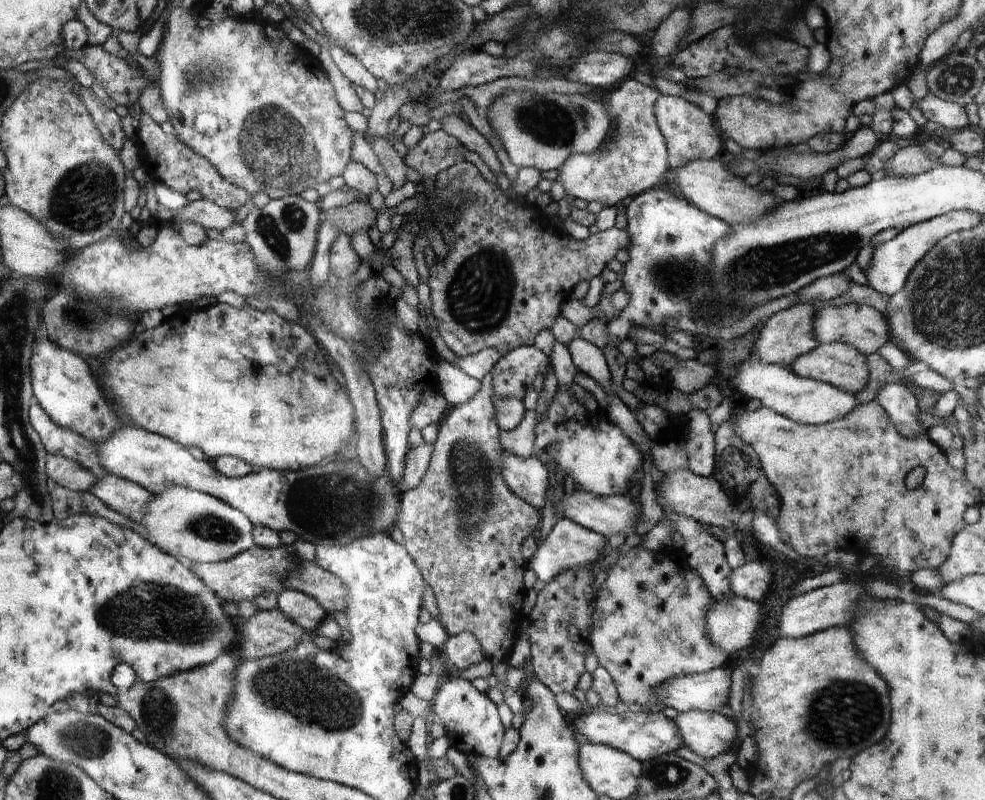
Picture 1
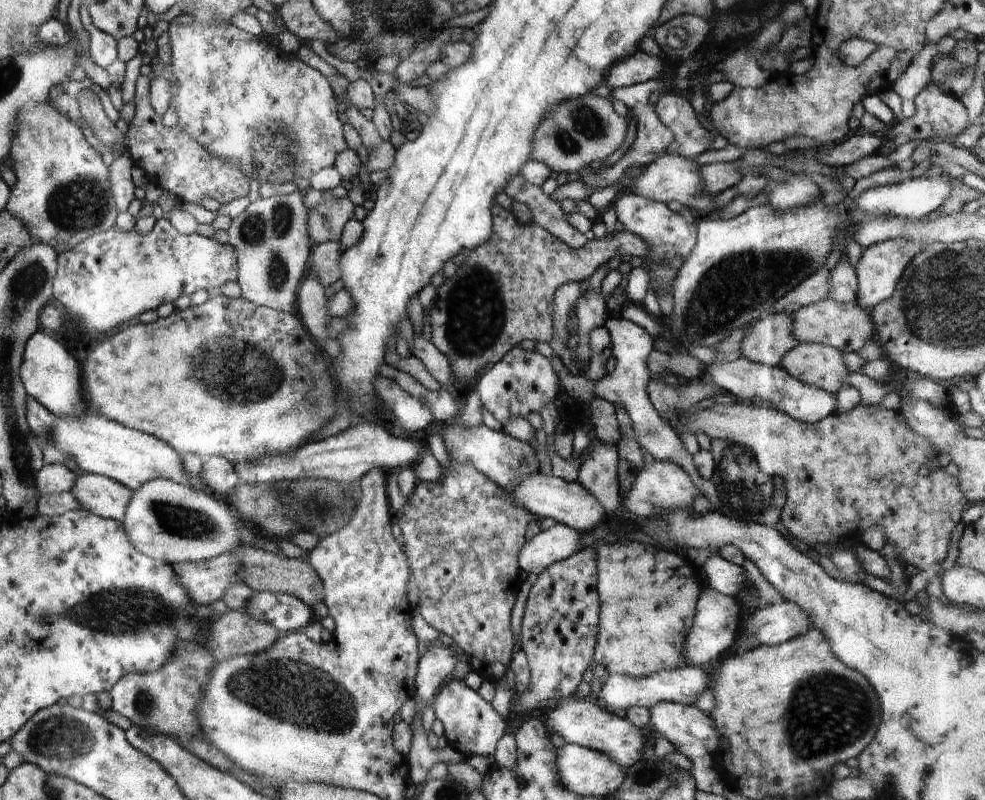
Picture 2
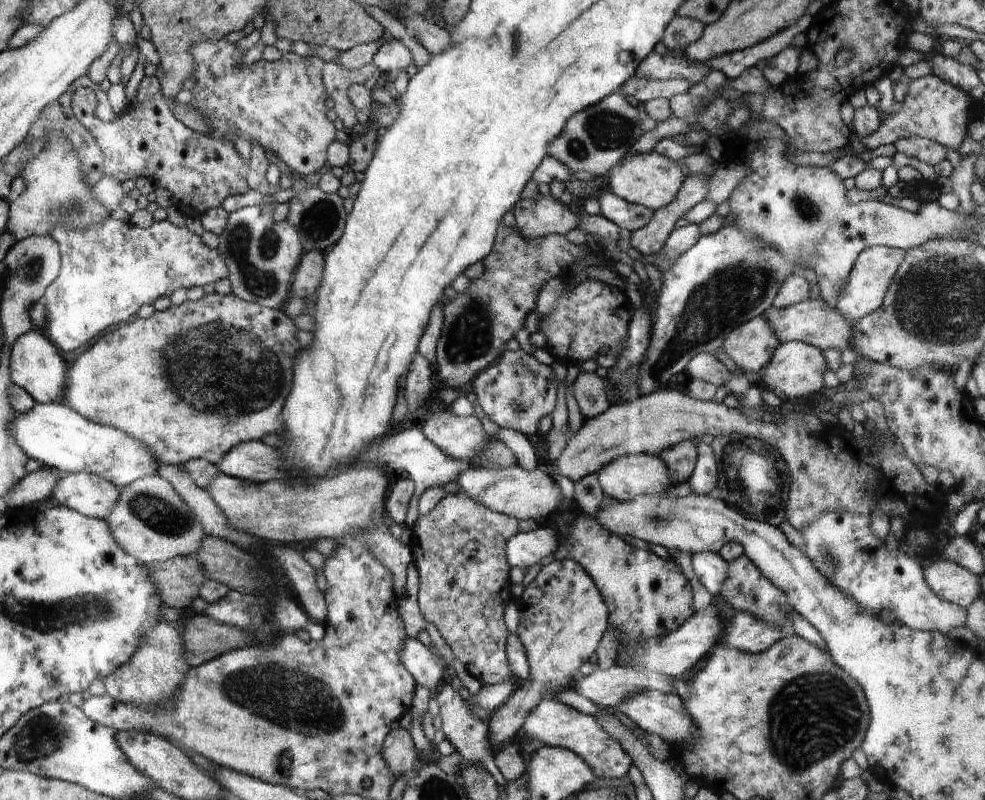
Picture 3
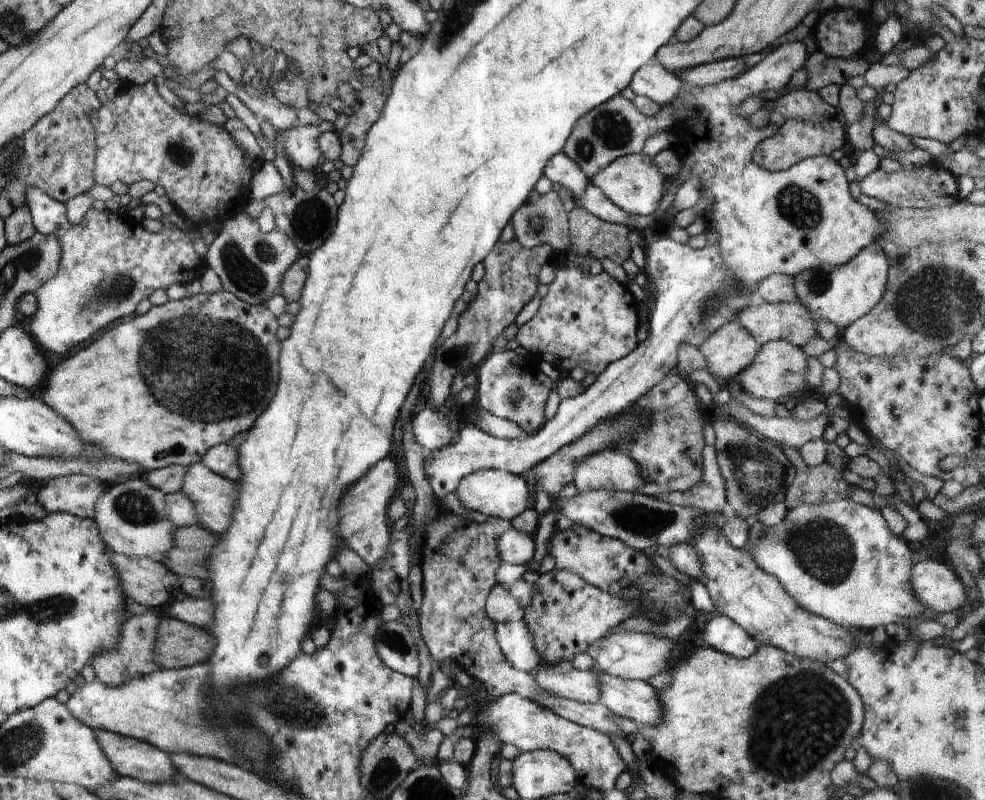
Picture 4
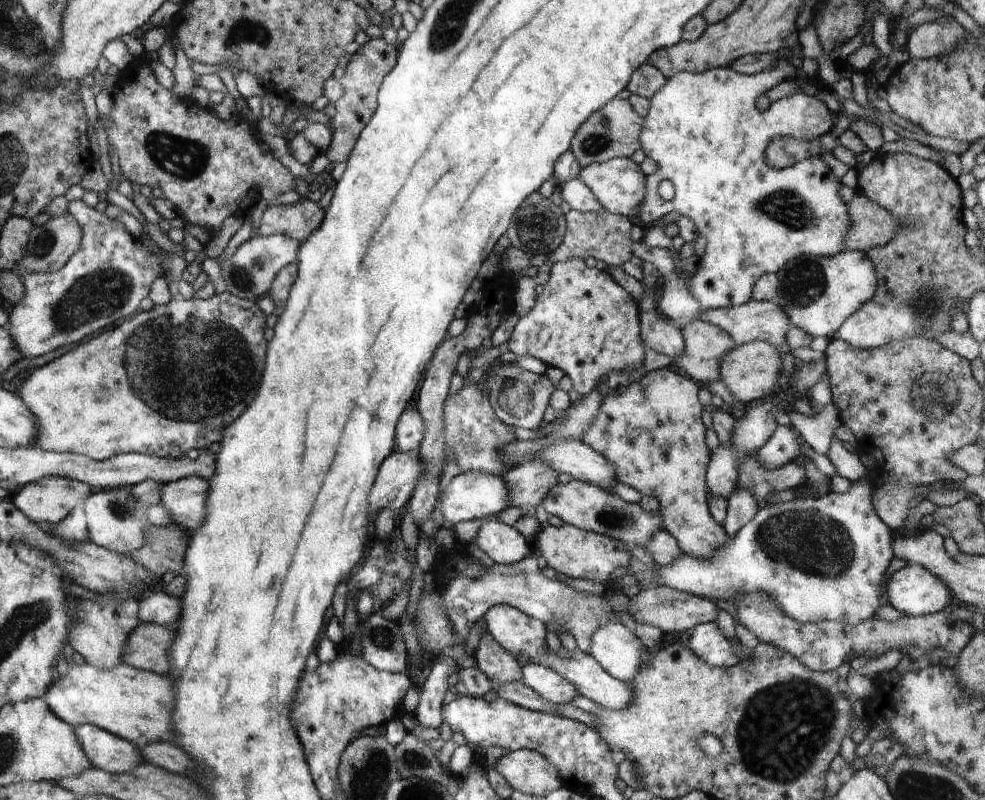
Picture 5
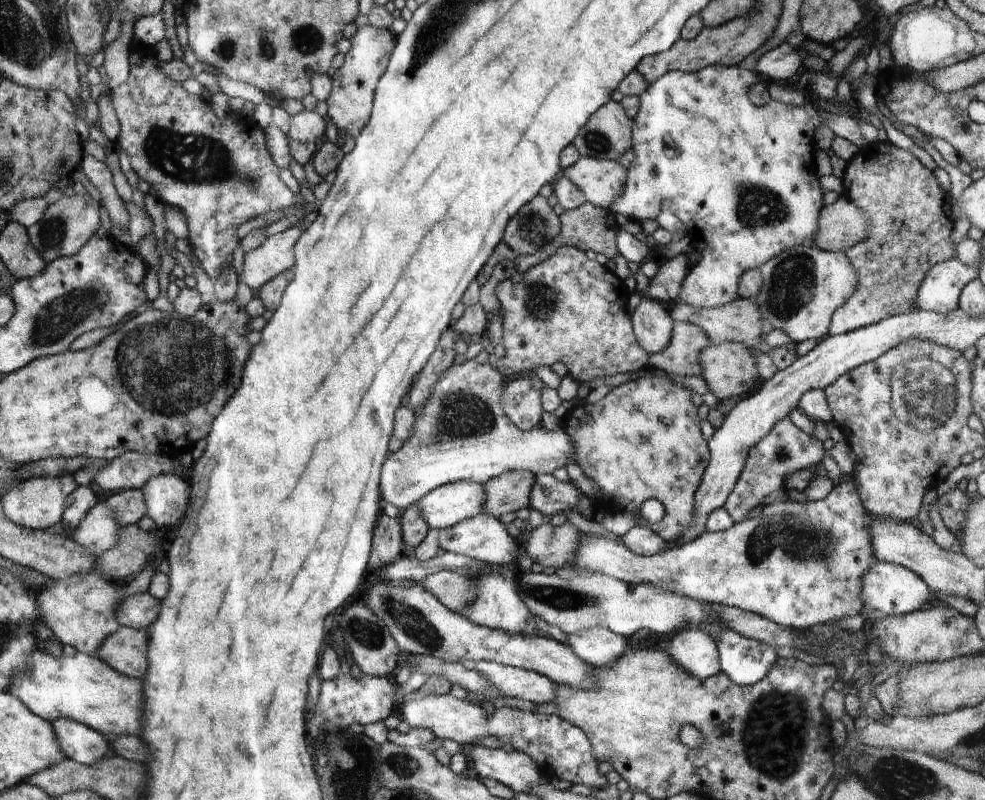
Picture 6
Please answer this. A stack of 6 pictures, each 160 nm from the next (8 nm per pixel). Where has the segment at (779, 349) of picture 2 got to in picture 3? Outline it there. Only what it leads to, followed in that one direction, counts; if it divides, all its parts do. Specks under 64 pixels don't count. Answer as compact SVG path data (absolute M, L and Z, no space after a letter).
M755 317L732 330L724 338L722 349L739 369L756 374L770 362L780 344L772 326Z

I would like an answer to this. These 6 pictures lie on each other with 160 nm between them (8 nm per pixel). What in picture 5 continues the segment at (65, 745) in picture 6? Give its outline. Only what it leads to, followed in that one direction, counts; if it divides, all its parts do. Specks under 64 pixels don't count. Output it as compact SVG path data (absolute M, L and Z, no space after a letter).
M91 724L74 727L83 750L98 769L112 774L130 773L142 762L138 746Z

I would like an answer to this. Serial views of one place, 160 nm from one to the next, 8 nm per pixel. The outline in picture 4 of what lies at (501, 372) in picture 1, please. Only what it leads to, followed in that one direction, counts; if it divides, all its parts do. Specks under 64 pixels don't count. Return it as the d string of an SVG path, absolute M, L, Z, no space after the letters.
M494 350L477 370L475 394L484 410L500 418L515 422L526 434L535 433L545 423L545 406L553 382L538 365L530 360L525 350Z

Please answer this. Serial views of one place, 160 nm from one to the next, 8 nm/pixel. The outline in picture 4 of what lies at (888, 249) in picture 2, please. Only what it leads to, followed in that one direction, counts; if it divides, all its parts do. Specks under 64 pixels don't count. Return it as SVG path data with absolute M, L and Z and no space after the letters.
M870 243L848 262L847 265L834 266L821 264L814 269L803 270L793 276L797 297L809 310L814 321L816 317L828 319L846 328L861 316L868 314L878 304L888 282L889 258L880 243Z

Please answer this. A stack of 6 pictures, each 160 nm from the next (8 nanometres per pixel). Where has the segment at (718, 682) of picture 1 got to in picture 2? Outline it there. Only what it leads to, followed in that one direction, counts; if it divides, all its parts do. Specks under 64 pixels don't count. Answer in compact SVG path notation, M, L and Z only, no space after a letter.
M699 666L678 667L672 670L661 670L649 677L632 678L624 675L609 675L608 680L601 686L598 702L603 706L615 710L631 706L646 706L652 709L659 702L680 703L694 705L696 696L702 694L706 688L711 688L708 674Z

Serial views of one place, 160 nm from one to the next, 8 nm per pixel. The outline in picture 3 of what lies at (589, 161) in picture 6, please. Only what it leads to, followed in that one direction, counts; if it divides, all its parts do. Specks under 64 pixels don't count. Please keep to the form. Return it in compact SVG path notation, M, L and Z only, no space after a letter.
M655 151L646 154L632 154L624 156L609 174L606 174L607 188L618 196L618 198L644 206L652 211L667 206L678 194L685 177L682 175L682 168L676 166L673 160L668 159Z

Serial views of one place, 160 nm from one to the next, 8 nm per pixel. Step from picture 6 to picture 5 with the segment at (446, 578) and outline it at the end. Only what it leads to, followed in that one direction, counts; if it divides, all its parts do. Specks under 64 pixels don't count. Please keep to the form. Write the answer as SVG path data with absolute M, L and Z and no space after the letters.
M490 570L475 579L457 577L442 589L442 598L447 617L453 624L455 634L459 636L459 644L464 644L473 626L484 618L489 608L496 605L517 608L546 626L552 623L562 625L565 630L572 632L577 648L586 654L591 653L593 632L612 618L612 608L604 596L578 592L568 584L544 577L541 572L504 575Z

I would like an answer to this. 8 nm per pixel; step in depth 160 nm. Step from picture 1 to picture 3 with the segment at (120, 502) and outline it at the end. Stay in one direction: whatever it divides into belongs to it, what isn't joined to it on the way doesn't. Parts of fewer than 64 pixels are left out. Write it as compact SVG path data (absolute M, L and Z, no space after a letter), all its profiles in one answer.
M66 473L54 484L51 500L86 517L106 520L120 495L120 488L96 474Z

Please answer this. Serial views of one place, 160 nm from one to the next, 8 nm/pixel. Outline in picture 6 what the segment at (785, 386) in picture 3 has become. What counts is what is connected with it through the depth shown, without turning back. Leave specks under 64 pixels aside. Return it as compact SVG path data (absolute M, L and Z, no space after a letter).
M740 343L710 345L702 349L700 360L701 376L720 401L742 397L760 377L752 352Z

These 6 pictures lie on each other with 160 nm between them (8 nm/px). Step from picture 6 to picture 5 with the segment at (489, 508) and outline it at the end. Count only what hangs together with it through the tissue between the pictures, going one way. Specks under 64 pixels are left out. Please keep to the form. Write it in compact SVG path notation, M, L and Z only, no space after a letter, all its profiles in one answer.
M538 459L506 470L502 475L509 488L511 506L529 510L537 507L549 490L558 484L558 474L547 462Z

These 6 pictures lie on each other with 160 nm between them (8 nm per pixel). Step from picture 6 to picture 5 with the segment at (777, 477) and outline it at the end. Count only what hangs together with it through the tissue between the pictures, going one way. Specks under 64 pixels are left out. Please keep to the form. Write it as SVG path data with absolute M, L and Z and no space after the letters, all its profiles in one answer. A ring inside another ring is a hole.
M777 425L774 434L757 452L761 465L768 468L780 468L790 461L803 460L799 444L804 441L792 427ZM740 488L734 490L726 499L727 513L721 525L731 539L738 534L742 526L754 518L759 503L750 491Z

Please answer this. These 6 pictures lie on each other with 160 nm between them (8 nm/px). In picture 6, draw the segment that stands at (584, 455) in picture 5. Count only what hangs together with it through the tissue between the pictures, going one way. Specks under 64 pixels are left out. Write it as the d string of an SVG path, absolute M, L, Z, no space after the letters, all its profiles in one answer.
M471 359L450 366L438 380L437 386L434 386L433 394L426 400L424 408L420 412L413 410L416 422L409 440L396 452L390 453L386 470L382 470L382 498L386 498L387 502L402 512L432 490L454 481L470 481L482 485L502 473L512 471L552 475L558 466L565 466L566 462L575 460L574 440L562 427L556 432L541 427L524 432L504 414L500 406L500 392L505 381L500 372L486 361L480 363Z

